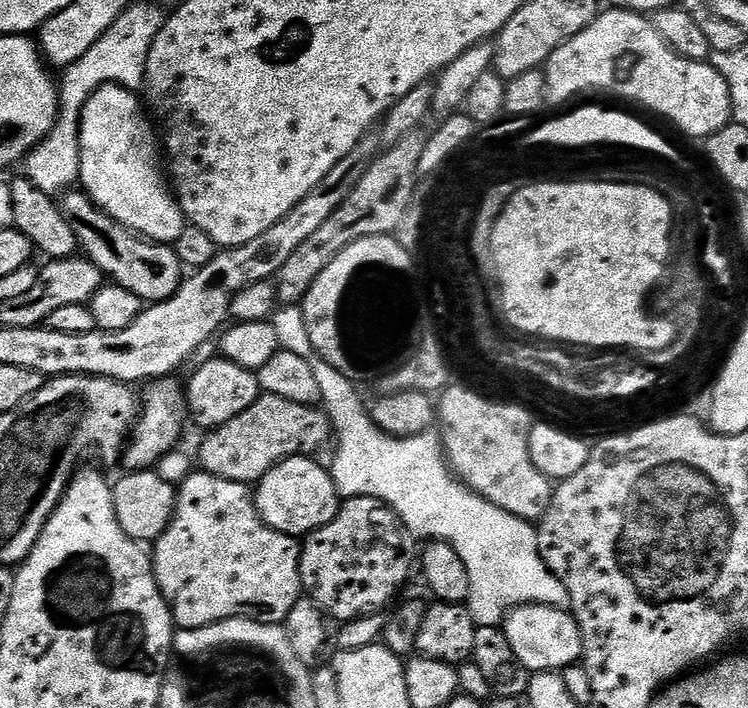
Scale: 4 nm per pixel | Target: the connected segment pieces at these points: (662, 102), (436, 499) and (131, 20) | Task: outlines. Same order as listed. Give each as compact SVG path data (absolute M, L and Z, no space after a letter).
M609 7L601 11L600 16L582 34L570 38L549 58L543 69L546 78L546 100L551 104L564 104L575 98L579 92L592 92L595 88L613 88L620 96L628 100L637 100L645 104L652 112L673 120L688 136L707 138L722 130L730 123L732 107L730 106L730 90L726 86L726 78L712 68L711 63L702 60L687 60L677 56L666 42L654 30L651 19L639 12L629 12L627 8Z
M277 307L270 323L280 339L283 351L298 354L298 358L306 358L310 366L314 366L314 375L318 381L320 404L328 414L332 423L335 439L340 439L340 453L330 463L332 481L341 497L376 496L388 504L402 518L402 522L413 534L429 532L429 537L444 540L454 550L458 550L458 558L466 562L466 574L470 574L470 594L466 607L474 618L477 626L495 628L503 625L507 615L513 608L522 604L550 604L564 606L568 604L566 586L558 582L558 578L546 566L538 550L538 538L535 527L529 521L518 518L482 498L472 489L465 486L452 471L448 458L444 454L441 437L435 431L429 430L417 436L392 436L384 432L372 420L369 409L364 408L360 396L356 393L357 385L345 378L341 372L334 370L314 350L310 342L310 334L306 330L306 318L303 307Z
M134 2L117 18L114 26L110 26L110 30L106 30L106 34L102 34L102 38L98 38L98 42L94 42L94 46L90 46L82 58L78 58L78 62L63 69L64 81L61 79L58 84L60 113L54 128L26 157L26 179L38 186L38 190L56 198L77 187L80 179L80 119L86 102L107 84L120 84L123 88L133 90L143 89L148 55L165 19L166 12L158 5Z

